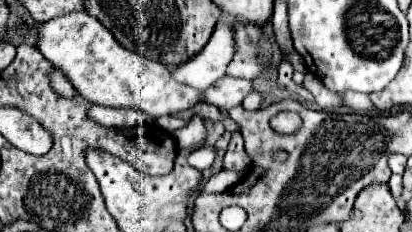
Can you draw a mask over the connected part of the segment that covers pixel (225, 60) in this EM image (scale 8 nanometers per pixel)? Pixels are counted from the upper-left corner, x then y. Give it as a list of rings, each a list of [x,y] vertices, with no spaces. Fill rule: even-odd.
[[[219,21],[207,45],[183,65],[175,65],[171,69],[171,75],[179,83],[205,89],[209,87],[209,83],[225,75],[225,67],[229,65],[231,59],[233,59],[233,29],[229,29],[229,23]]]

